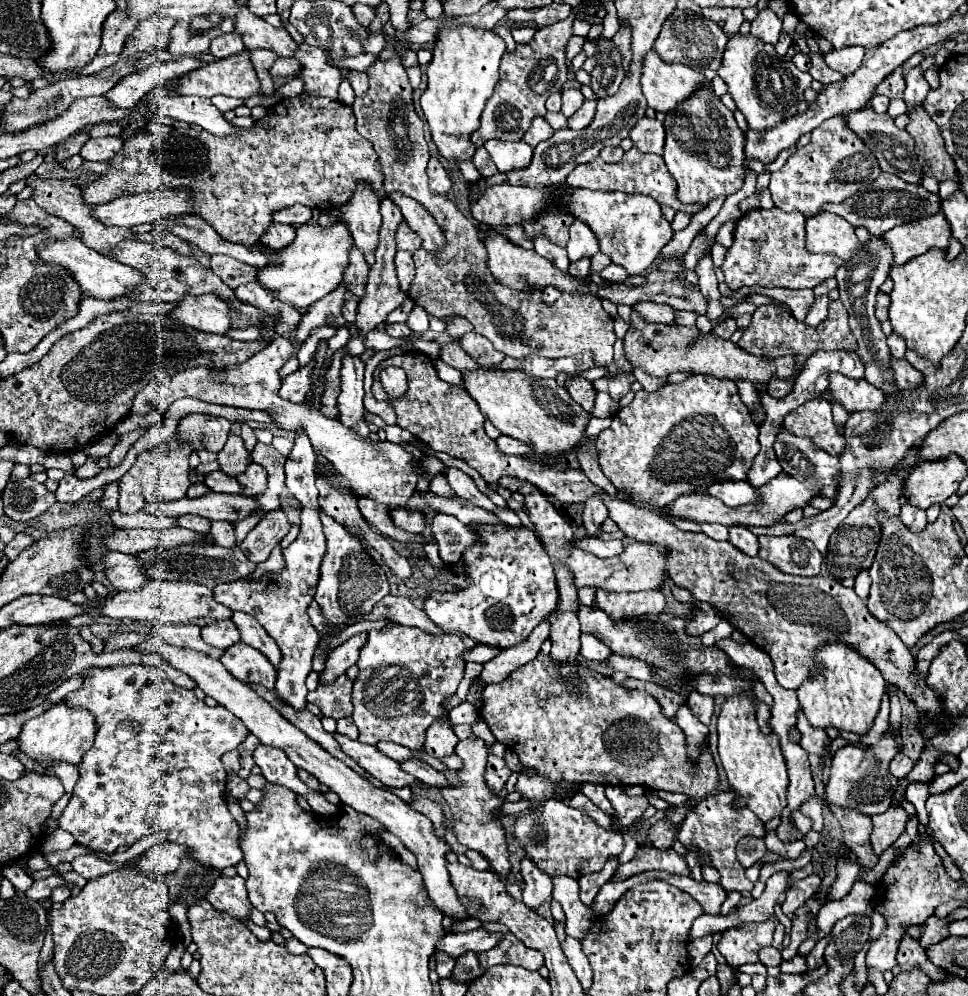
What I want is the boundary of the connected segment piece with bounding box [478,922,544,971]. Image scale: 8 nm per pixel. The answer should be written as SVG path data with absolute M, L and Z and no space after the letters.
M482 922L482 929L490 933L502 935L502 939L488 951L478 953L478 963L486 971L492 965L498 963L512 963L512 965L524 965L530 971L538 971L544 965L544 955L536 949L526 947L518 937L505 925L494 922Z

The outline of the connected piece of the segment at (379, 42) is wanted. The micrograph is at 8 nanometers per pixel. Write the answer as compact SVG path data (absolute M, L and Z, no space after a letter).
M372 33L368 43L364 43L365 53L379 55L382 49L384 49L384 35L382 33Z

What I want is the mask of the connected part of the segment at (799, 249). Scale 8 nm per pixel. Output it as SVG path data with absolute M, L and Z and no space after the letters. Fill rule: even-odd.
M752 209L744 213L734 231L734 243L726 251L722 271L726 277L726 285L736 291L744 285L760 285L760 287L790 287L790 289L814 289L822 281L836 275L836 271L844 265L840 257L832 255L816 255L806 251L806 233L804 233L806 217L802 213L784 213L782 209ZM772 213L772 215L764 215ZM764 217L772 221L764 223Z

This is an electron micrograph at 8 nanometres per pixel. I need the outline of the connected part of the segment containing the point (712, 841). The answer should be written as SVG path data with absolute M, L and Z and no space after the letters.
M718 793L718 795L708 795L704 801L696 803L694 809L686 815L686 819L680 825L680 843L684 847L696 845L700 851L710 853L712 865L720 873L720 883L726 891L752 891L754 883L750 883L744 875L744 867L738 863L734 847L744 835L754 835L754 837L764 837L764 823L758 821L754 813L748 813L748 809L742 809L736 813L732 809L732 793Z

